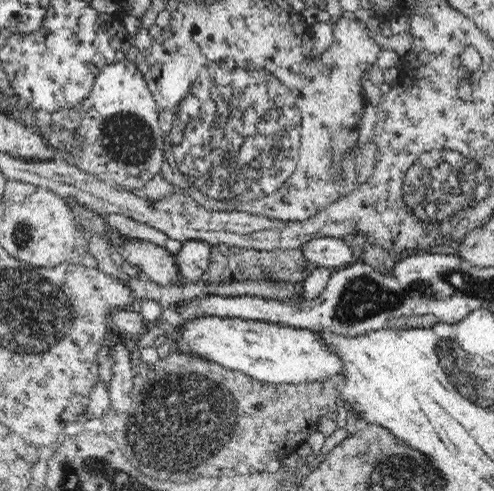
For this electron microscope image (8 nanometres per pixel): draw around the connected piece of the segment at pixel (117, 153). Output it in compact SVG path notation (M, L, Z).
M125 59L105 65L79 109L81 124L76 130L85 144L73 156L69 154L66 162L106 183L140 193L145 183L161 171L167 138L160 129L153 93L136 63Z

